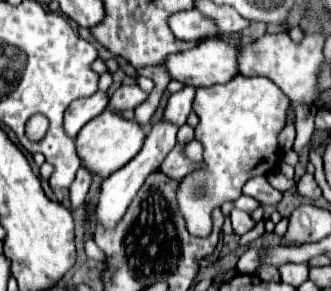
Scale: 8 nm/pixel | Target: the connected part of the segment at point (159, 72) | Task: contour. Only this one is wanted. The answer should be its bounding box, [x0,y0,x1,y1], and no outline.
[138,65,170,85]

